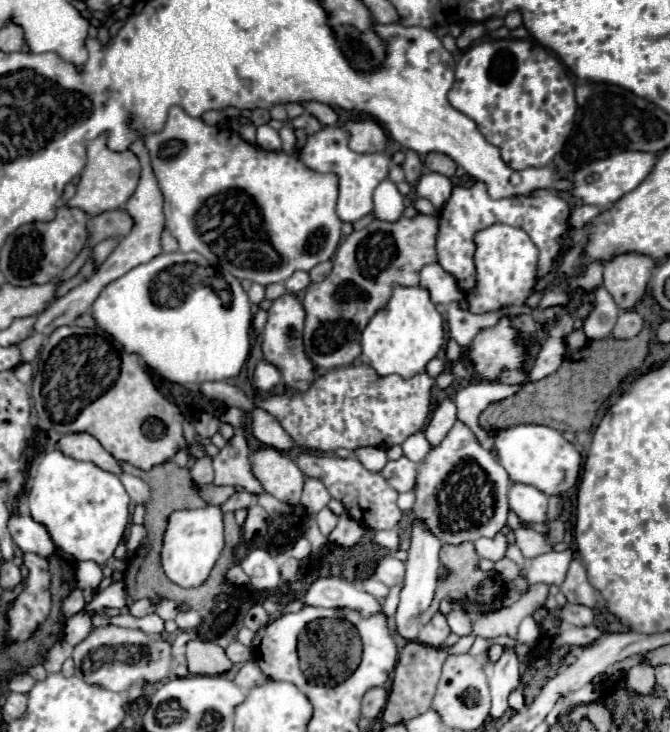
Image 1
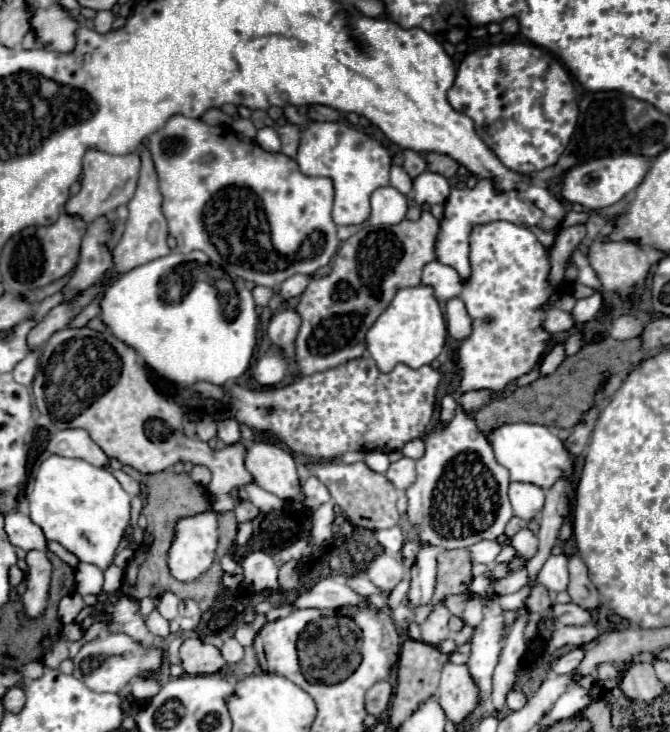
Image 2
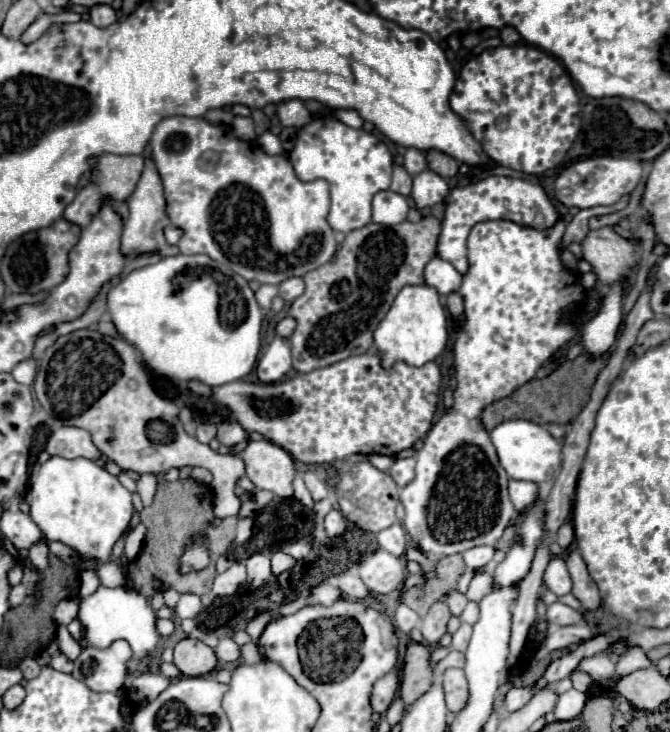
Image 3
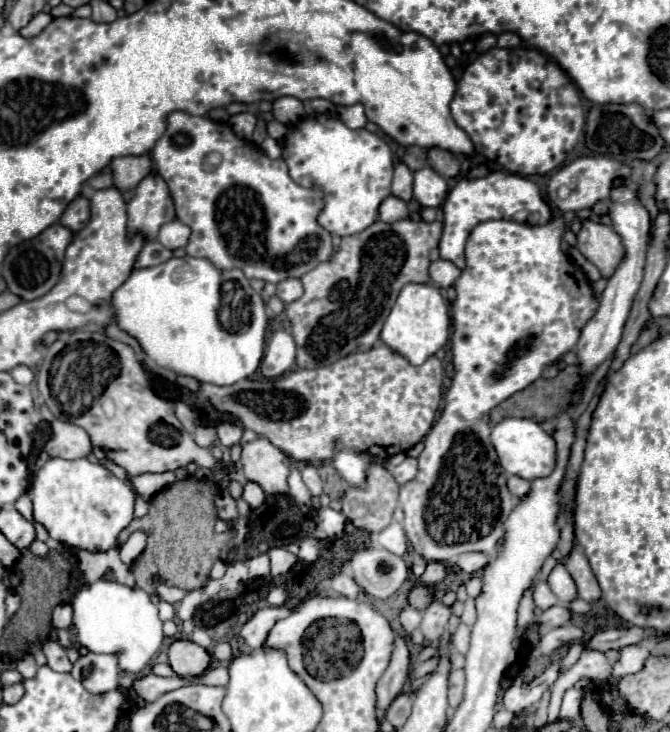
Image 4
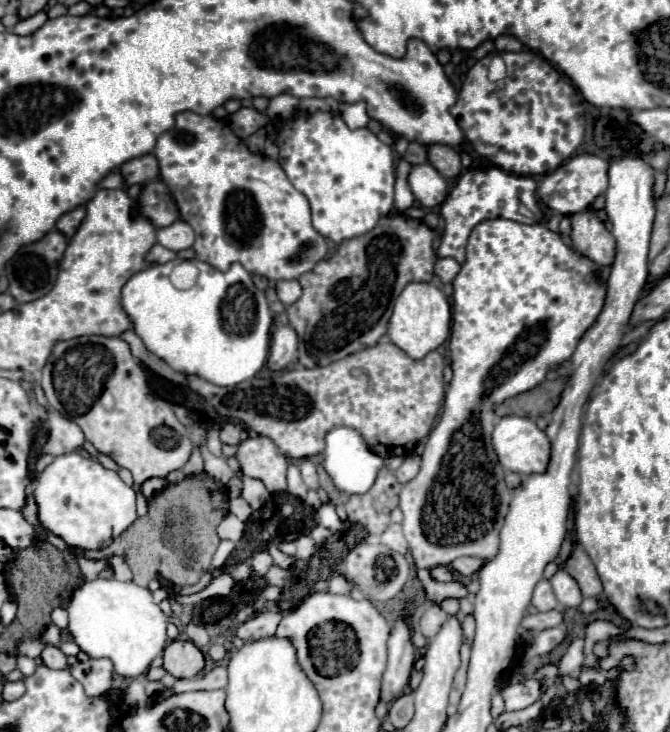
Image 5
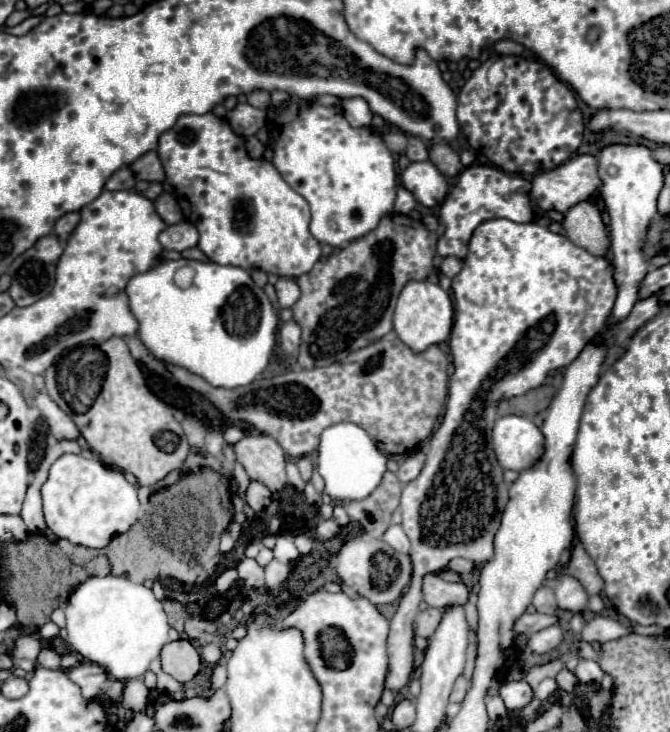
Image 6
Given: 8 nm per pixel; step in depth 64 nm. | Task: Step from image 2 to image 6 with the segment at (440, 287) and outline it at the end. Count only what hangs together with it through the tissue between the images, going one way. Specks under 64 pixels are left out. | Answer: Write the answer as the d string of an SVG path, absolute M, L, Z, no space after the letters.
M446 256L446 258L440 262L440 270L442 270L448 278L454 278L454 276L462 270L462 260L456 258L456 256Z

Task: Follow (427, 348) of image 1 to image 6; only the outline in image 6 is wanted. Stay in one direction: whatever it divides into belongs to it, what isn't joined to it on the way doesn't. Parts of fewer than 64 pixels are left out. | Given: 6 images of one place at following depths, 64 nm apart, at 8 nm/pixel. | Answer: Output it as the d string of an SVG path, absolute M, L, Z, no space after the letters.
M412 280L404 286L394 312L394 332L406 346L410 346L414 352L422 352L432 344L448 340L452 322L454 322L454 308L450 294L446 290L442 290L438 284L430 280L420 282Z

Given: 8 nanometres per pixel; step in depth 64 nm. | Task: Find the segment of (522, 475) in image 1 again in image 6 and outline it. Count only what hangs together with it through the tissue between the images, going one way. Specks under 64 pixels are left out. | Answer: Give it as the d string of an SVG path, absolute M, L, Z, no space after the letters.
M502 416L492 430L492 448L502 468L520 472L542 456L544 436L526 416Z

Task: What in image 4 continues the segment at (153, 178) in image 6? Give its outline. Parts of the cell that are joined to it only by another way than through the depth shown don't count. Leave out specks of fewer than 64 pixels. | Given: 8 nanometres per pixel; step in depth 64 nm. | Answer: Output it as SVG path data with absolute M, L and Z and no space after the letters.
M148 154L144 156L124 156L112 160L114 168L114 188L118 190L132 190L144 176L148 176L154 170L154 162Z

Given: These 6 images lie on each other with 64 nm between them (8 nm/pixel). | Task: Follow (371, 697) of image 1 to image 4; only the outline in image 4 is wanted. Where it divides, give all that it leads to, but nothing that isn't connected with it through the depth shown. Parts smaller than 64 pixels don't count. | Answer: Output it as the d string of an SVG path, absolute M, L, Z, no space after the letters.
M396 636L390 664L388 664L386 672L382 674L382 678L378 680L378 688L376 688L378 704L376 706L386 710L394 702L394 698L404 690L408 678L410 678L408 644L406 644L406 640L402 636Z

